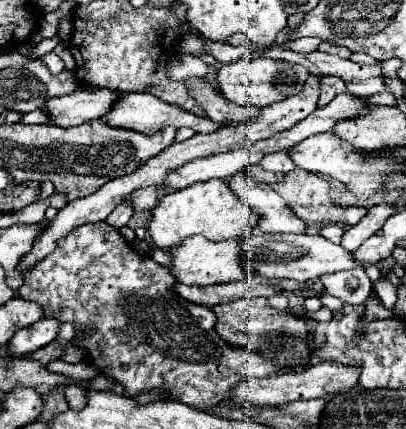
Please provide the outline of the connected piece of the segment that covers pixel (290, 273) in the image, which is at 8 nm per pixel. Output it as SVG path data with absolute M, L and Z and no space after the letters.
M251 234L243 238L243 268L247 274L259 274L265 278L289 278L297 282L317 280L323 274L351 270L357 262L343 246L329 242L323 236L307 234Z

